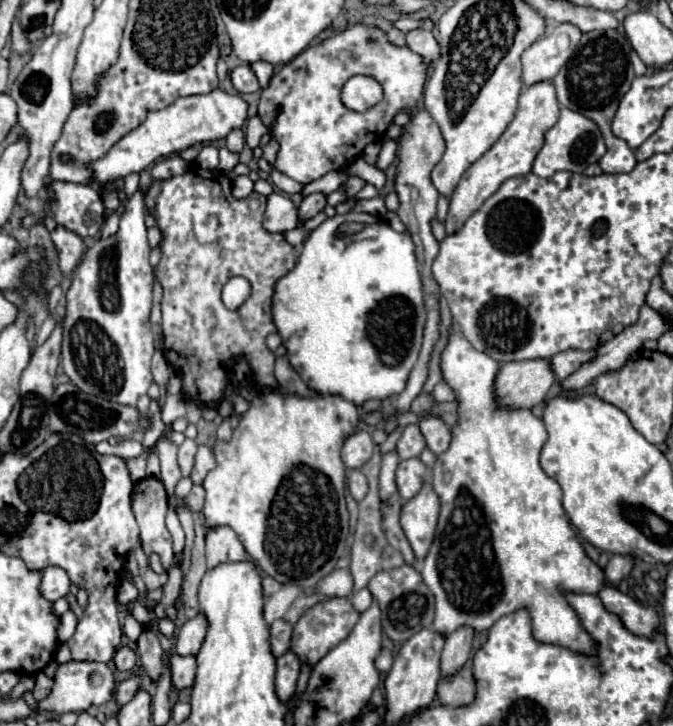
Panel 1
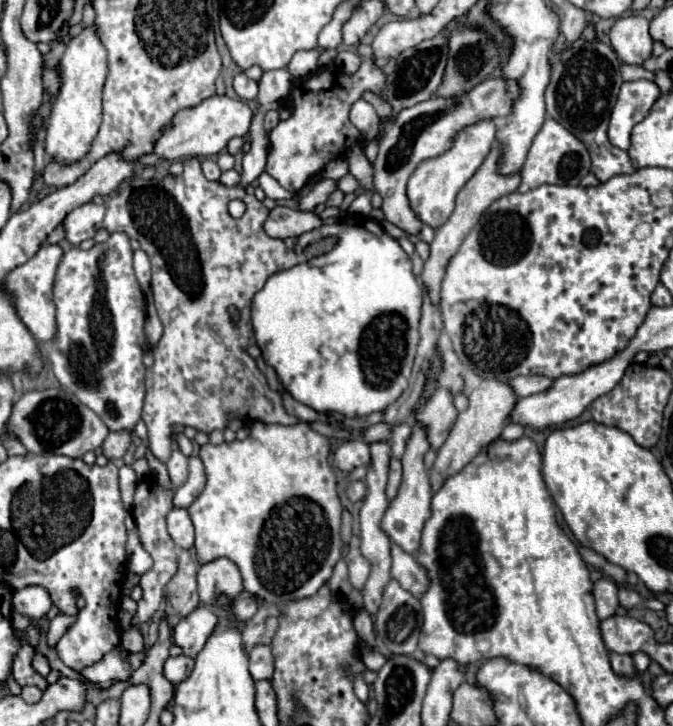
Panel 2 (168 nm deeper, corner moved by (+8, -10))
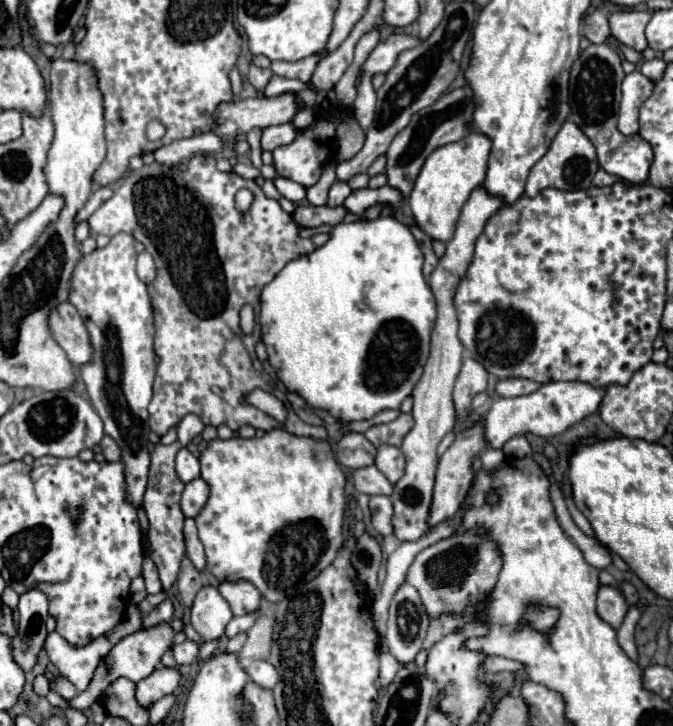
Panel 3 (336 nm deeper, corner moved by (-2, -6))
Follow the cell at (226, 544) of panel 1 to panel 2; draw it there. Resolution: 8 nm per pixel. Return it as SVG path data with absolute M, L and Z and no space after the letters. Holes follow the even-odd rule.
M218 558L214 562L200 566L198 594L200 594L202 604L216 606L220 594L224 594L230 602L234 602L238 598L238 594L242 594L242 592L244 592L244 588L242 588L240 570L234 562L230 562L226 558Z

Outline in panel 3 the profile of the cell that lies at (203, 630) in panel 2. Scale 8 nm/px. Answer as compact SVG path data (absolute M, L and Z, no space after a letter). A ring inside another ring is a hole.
M204 586L204 590L196 594L196 600L192 604L190 624L204 642L210 642L218 640L224 634L232 616L234 614L220 592L214 586Z

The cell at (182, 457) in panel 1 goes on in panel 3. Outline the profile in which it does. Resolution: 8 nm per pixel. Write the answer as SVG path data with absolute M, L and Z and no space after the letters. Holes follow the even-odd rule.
M182 448L178 452L178 456L176 456L176 472L178 472L178 478L184 484L192 482L194 478L200 476L200 462L188 448Z

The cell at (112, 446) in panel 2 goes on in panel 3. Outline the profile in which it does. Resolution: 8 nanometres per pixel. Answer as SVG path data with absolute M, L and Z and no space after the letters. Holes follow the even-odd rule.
M104 436L102 442L100 442L100 446L102 446L102 454L106 456L106 460L120 460L120 458L122 458L122 450L120 450L120 446L114 442L114 438Z

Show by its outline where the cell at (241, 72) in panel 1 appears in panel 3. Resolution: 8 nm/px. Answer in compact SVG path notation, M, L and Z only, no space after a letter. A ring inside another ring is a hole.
M250 66L250 72L248 72L248 80L250 80L250 84L256 88L256 90L264 90L266 88L266 84L270 82L270 78L272 78L272 70L262 70L262 68L258 68L258 66Z

